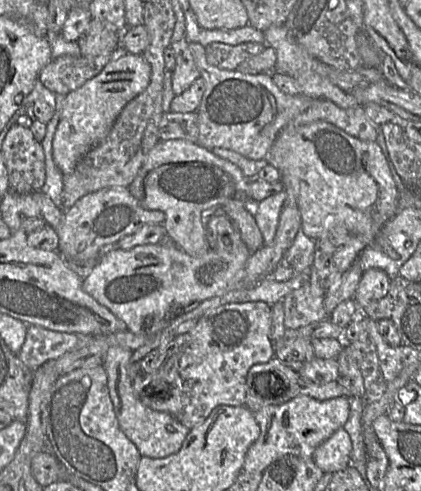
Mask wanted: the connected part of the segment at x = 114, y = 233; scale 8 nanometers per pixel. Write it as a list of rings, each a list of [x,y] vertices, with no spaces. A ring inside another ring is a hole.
[[[112,187],[89,193],[77,200],[70,208],[63,211],[59,227],[55,230],[58,236],[58,252],[64,259],[84,260],[96,257],[107,245],[116,243],[127,235],[138,231],[148,224],[163,224],[165,214],[160,210],[143,208],[130,193],[128,187]]]

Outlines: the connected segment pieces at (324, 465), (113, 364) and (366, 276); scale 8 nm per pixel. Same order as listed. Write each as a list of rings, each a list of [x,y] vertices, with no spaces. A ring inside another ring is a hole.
[[[341,427],[316,448],[313,459],[324,473],[336,473],[350,465],[351,451],[350,435]]]
[[[122,346],[108,349],[102,366],[107,372],[109,395],[120,429],[138,448],[140,454],[151,458],[165,458],[178,452],[191,429],[186,428],[172,415],[152,410],[136,396],[128,374],[132,351]]]
[[[371,268],[365,271],[353,296],[359,309],[384,297],[389,290],[390,282],[390,277],[382,269]]]

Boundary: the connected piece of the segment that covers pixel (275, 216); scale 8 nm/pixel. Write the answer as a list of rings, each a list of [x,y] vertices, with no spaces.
[[[283,190],[262,200],[255,206],[254,216],[263,236],[264,245],[271,245],[275,240],[280,215],[286,198],[287,193]]]

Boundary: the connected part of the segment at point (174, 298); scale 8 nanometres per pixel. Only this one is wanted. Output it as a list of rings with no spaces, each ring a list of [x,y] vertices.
[[[228,230],[229,238],[221,235],[224,239],[218,238],[216,248],[200,256],[187,254],[169,237],[167,243],[136,246],[129,250],[115,248],[106,253],[83,279],[82,288],[122,320],[126,330],[155,336],[186,310],[229,291],[230,282],[244,268],[252,253],[238,231]]]

